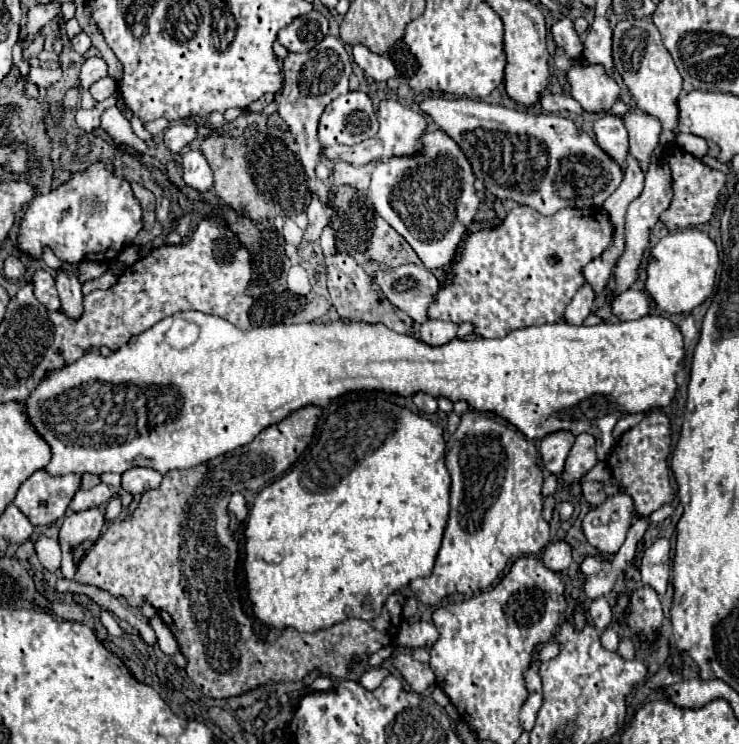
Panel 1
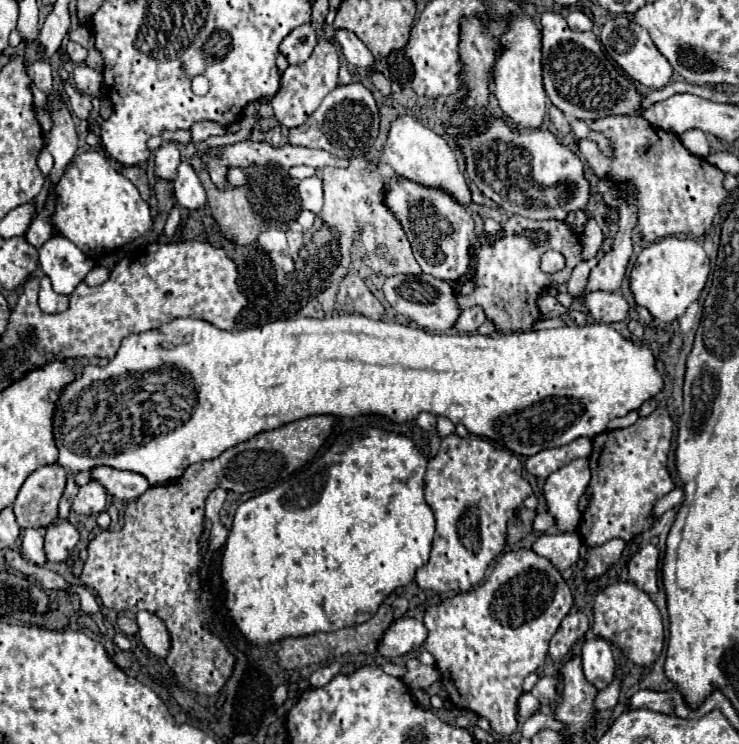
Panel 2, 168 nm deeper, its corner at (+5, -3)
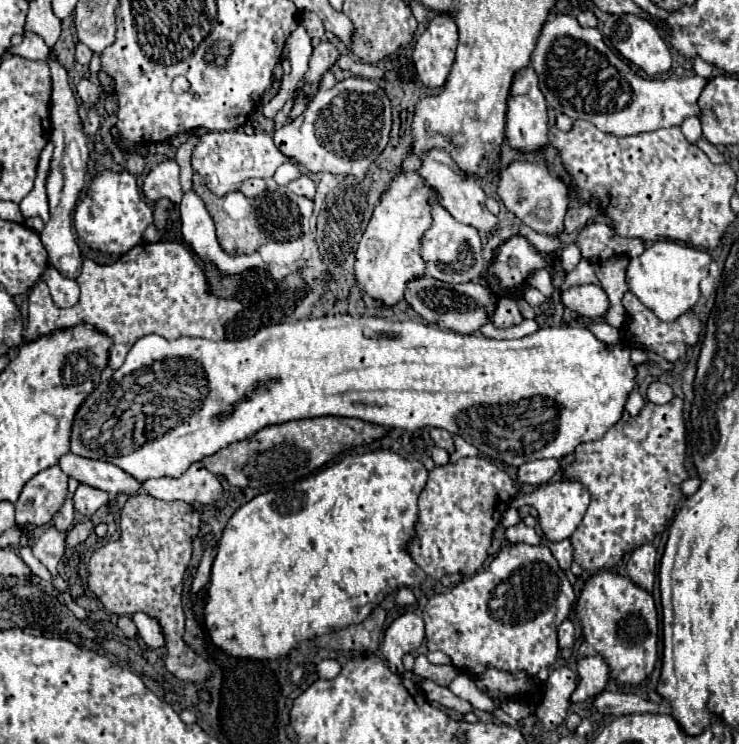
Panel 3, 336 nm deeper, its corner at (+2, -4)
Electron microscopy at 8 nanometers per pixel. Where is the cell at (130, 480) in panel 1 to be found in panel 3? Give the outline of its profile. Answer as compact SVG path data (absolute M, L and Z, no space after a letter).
M67 453L59 459L59 467L65 475L75 477L79 483L107 491L111 497L117 495L135 495L141 489L141 483L119 469L117 465L111 465L107 461L95 461L85 457L75 457L73 453Z

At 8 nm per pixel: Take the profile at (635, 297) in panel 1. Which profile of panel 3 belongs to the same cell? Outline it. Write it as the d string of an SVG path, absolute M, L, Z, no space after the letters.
M599 285L571 287L561 293L561 299L567 309L571 309L587 319L603 317L609 309L609 297Z

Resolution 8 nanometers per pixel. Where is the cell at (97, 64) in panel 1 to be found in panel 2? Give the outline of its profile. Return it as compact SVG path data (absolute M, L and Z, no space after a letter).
M78 64L74 68L72 80L74 80L74 86L82 94L92 96L92 98L100 98L102 96L102 74L92 70L92 68L88 68L86 64Z

